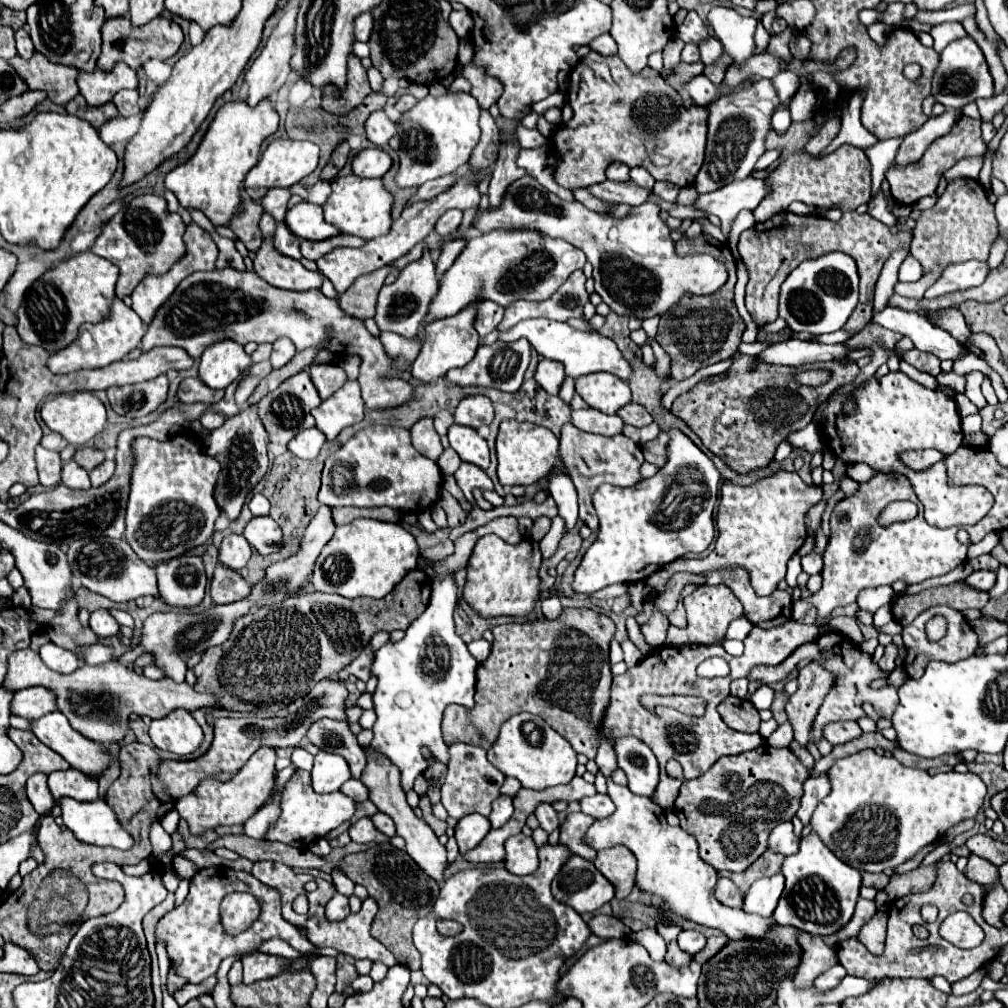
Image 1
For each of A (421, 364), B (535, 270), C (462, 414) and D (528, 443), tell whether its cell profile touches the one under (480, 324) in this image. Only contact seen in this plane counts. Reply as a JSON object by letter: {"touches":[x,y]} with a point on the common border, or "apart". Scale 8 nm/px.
{"A":{"touches":[473,322]},"B":{"touches":[493,301]},"C":"apart","D":"apart"}

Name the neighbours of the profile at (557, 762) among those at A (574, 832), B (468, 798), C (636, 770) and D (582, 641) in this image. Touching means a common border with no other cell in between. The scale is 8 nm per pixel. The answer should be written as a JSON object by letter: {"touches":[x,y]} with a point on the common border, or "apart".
{"A":"apart","B":{"touches":[494,765]},"C":"apart","D":{"touches":[542,720]}}

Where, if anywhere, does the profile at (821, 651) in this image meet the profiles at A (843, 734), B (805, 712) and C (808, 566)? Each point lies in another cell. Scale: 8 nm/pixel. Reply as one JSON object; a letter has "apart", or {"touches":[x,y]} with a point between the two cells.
{"A":{"touches":[836,721]},"B":{"touches":[825,696]},"C":"apart"}

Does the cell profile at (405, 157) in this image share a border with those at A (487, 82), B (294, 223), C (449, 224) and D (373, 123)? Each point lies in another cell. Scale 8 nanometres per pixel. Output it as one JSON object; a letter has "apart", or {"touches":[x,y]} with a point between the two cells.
{"A":{"touches":[476,100]},"B":"apart","C":"apart","D":{"touches":[394,135]}}

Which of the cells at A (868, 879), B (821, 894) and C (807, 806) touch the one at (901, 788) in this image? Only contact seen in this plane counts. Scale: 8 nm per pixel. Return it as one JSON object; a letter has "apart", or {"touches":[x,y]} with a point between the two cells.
{"A":{"touches":[872,872]},"B":{"touches":[834,853]},"C":{"touches":[824,797]}}

